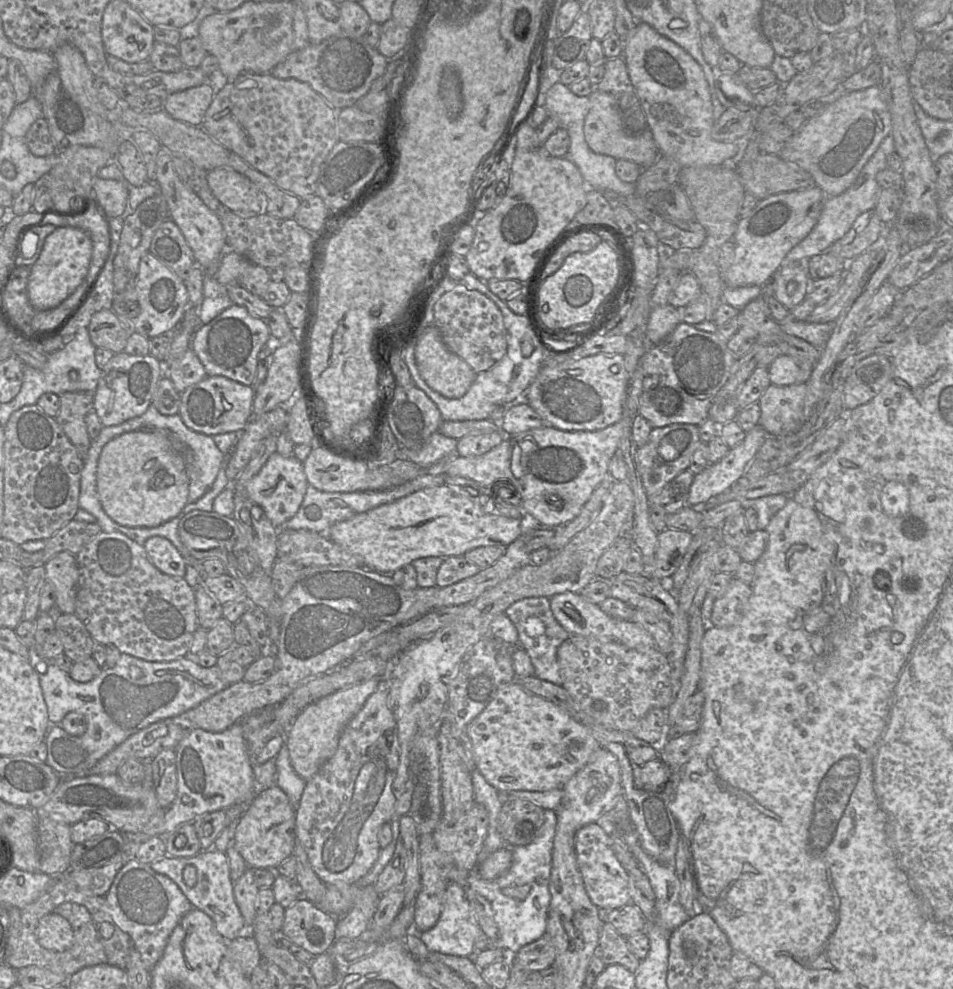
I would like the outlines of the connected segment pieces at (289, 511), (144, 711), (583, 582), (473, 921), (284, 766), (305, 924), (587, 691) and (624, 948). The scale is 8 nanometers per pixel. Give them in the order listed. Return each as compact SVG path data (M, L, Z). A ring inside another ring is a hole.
M273 453L260 472L246 486L248 498L259 505L267 518L276 528L281 528L286 521L298 512L309 483L304 472L304 464L295 456L284 457Z
M121 653L114 667L102 669L93 680L86 683L74 681L68 673L50 664L47 672L40 676L40 685L52 724L45 737L48 753L46 763L61 776L86 776L86 772L100 759L131 735L153 723L180 715L229 686L222 679L217 665L202 667L192 656L150 662L124 653ZM74 711L83 714L87 722L87 729L80 736L72 736L58 725L67 713Z
M612 481L612 487L603 504L602 510L596 519L585 529L576 534L561 550L554 552L550 559L543 565L533 564L520 568L509 578L496 586L487 589L474 601L464 604L463 613L434 634L422 638L401 652L391 664L387 676L389 683L388 707L392 711L397 723L398 739L401 746L400 762L392 787L394 792L403 791L407 781L408 745L419 731L437 729L438 723L444 716L448 700L449 683L453 679L459 663L467 650L478 641L489 635L490 624L494 618L505 613L506 609L514 602L530 597L547 597L564 592L580 592L596 577L596 566L599 558L607 548L618 538L629 538L633 526L634 494L627 482Z
M449 884L446 888L444 905L436 925L430 930L417 933L429 952L474 958L475 942L484 935L465 891L459 884Z
M284 743L276 756L276 786L289 798L294 808L299 805L306 782L293 769L290 761L289 750Z
M300 896L285 909L281 932L293 943L317 956L327 952L336 941L337 918L321 911Z
M570 635L558 647L556 655L562 679L561 686L596 724L607 729L632 733L648 711L654 708L667 709L673 703L671 668L666 656L657 648L641 653L614 641L601 641L592 636Z
M605 921L600 931L597 955L606 966L618 964L631 973L635 973L641 963L628 949L626 938Z

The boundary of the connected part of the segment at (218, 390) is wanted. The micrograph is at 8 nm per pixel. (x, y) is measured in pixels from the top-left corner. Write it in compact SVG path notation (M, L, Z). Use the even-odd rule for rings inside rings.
M207 376L188 387L181 395L179 415L193 431L209 436L241 432L252 417L255 390L224 376Z

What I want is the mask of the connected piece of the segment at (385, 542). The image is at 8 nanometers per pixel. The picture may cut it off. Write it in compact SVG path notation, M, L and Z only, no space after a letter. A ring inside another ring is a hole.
M457 485L426 488L395 502L381 505L368 512L331 526L325 535L356 557L360 557L368 569L392 574L413 561L424 557L464 556L474 548L483 546L507 547L522 535L521 520L507 518L494 512L485 512L473 497Z

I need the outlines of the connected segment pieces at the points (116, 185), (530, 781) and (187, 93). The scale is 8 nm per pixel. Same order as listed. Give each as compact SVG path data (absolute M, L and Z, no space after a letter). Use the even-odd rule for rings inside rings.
M95 177L92 200L100 207L104 217L119 217L125 210L128 200L127 181Z
M517 681L503 684L485 709L467 726L475 767L497 791L544 792L562 788L601 746L591 731L552 702L524 689Z
M202 84L168 96L163 110L172 118L201 126L204 115L213 99L213 89L209 84Z

